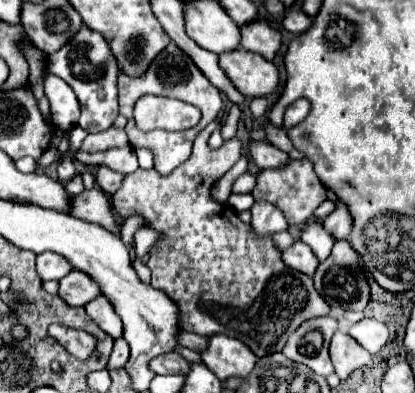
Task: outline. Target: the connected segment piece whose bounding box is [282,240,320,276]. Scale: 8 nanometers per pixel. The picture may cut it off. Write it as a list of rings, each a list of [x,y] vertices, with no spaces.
[[[296,240],[284,254],[282,254],[282,260],[290,266],[290,268],[294,268],[294,270],[298,270],[298,272],[302,272],[302,274],[308,274],[308,276],[312,276],[314,274],[314,270],[318,268],[318,260],[316,260],[316,256],[314,256],[314,252],[310,252],[310,248],[304,244],[304,242],[300,242],[300,240]]]

